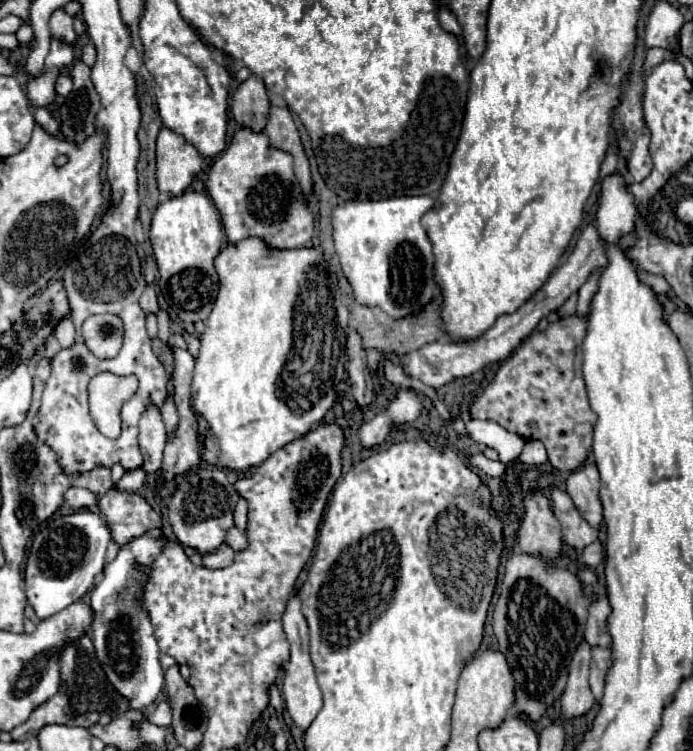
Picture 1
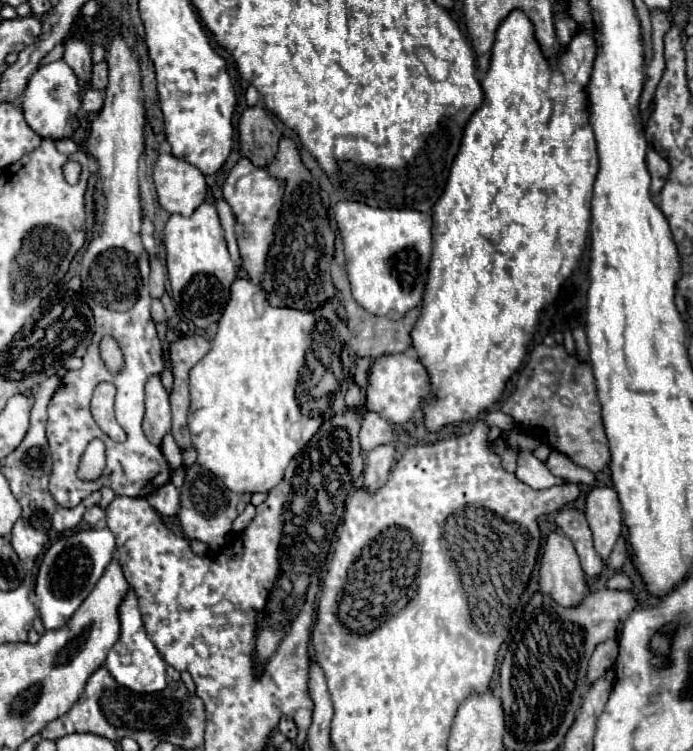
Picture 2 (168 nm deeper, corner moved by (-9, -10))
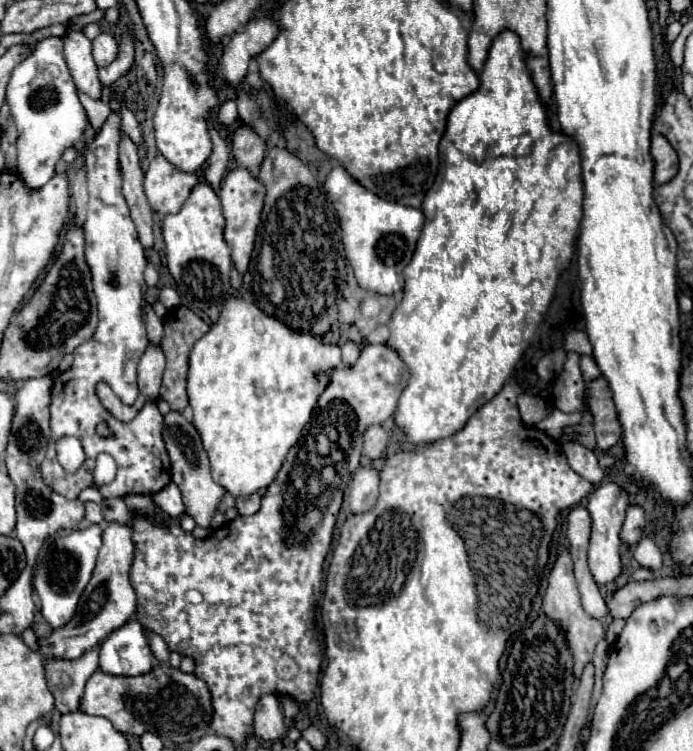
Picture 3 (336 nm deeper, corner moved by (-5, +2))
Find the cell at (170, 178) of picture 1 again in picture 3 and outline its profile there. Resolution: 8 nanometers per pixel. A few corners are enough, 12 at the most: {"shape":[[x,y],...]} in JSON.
{"shape":[[163,155],[145,171],[145,197],[159,215],[181,211],[195,173]]}

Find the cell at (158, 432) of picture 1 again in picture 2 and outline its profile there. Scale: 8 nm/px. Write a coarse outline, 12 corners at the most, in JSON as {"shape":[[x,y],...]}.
{"shape":[[159,377],[145,387],[143,431],[161,445],[171,431],[169,395]]}

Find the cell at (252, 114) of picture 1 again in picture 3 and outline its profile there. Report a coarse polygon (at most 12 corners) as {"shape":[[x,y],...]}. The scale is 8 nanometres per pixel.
{"shape":[[249,127],[233,137],[237,165],[257,177],[265,141]]}

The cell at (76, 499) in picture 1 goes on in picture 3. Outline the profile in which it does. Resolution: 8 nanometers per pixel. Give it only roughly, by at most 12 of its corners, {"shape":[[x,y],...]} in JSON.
{"shape":[[85,503],[85,519],[105,525],[101,505]]}

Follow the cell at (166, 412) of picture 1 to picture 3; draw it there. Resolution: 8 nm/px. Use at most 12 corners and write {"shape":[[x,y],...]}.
{"shape":[[147,305],[147,337],[159,343],[163,335],[163,323]]}

